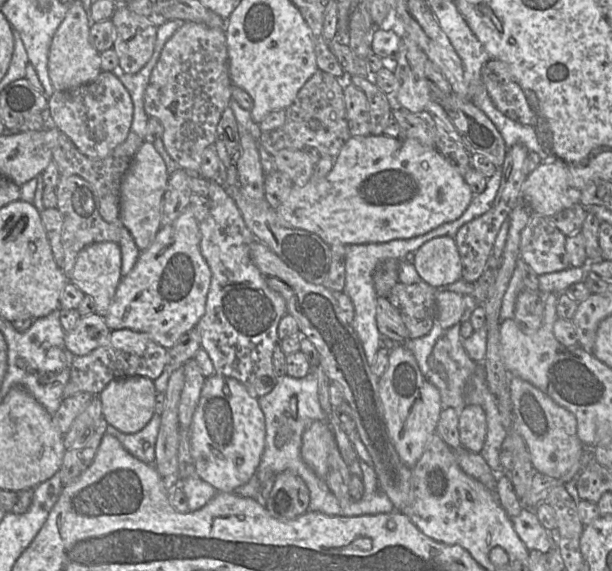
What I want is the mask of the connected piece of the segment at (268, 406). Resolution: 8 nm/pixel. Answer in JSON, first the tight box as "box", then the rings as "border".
{"box":[234,373,396,516],"border":[[[314,373],[307,374],[304,378],[293,378],[288,375],[280,376],[273,390],[257,398],[259,406],[265,417],[265,447],[258,468],[251,479],[238,487],[234,493],[242,497],[259,497],[260,485],[270,477],[285,470],[290,470],[299,475],[310,492],[309,510],[317,511],[331,516],[361,516],[390,513],[396,511],[391,500],[379,488],[376,473],[372,467],[373,462],[366,447],[361,441],[355,425],[349,419],[340,422],[341,429],[347,434],[351,449],[347,457],[351,463],[358,460],[362,470],[364,493],[360,500],[352,500],[348,504],[340,504],[335,495],[327,486],[324,478],[318,477],[303,461],[301,457],[301,439],[305,429],[313,421],[326,421],[327,416],[323,411],[318,397],[318,380]]]}

